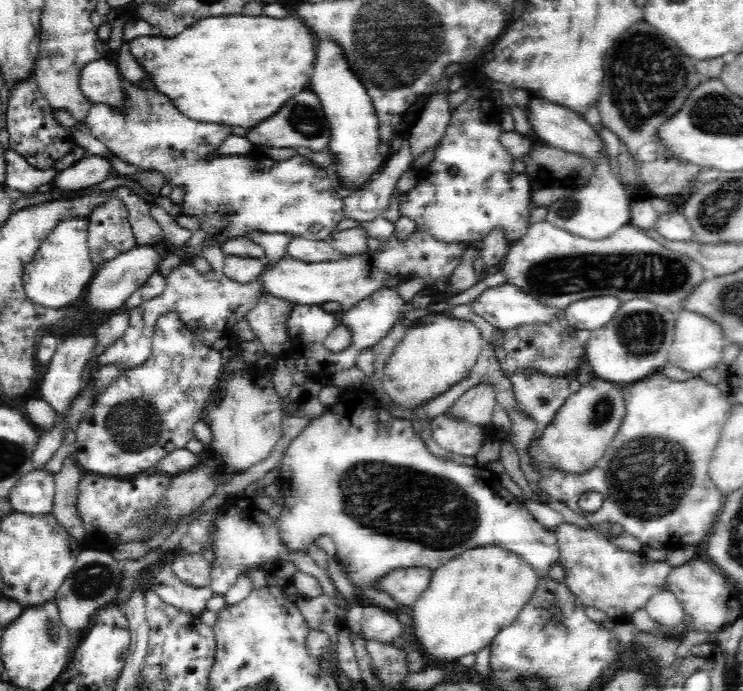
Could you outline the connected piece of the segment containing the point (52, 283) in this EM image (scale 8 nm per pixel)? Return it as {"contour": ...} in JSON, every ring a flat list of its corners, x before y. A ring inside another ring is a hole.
{"contour":[[68,215,59,219,36,251,33,265,26,266,22,285,27,298,38,306,60,309,75,305,86,292,99,264,89,249,89,217]]}

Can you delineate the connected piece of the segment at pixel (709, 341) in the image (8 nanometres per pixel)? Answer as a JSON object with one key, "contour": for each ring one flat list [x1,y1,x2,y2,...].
{"contour":[[689,311,678,312,674,342,670,347,667,363,681,368,684,372,690,372,698,376,698,372,706,369,714,369,716,365,722,364,723,349,726,346,719,329,718,323,702,316,702,314]]}

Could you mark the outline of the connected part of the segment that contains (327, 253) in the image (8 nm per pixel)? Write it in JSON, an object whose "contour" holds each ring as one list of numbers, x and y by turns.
{"contour":[[294,237,286,249,287,256,293,256,300,262,324,262,327,259,341,259,344,254,331,248,326,239,322,241,308,240,304,237]]}

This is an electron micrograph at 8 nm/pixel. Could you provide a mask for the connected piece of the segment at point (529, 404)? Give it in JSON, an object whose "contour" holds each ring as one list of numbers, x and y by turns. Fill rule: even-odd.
{"contour":[[530,369,516,370,508,378,512,383,515,406,542,431,550,425,558,409,571,395,568,378,548,376]]}

